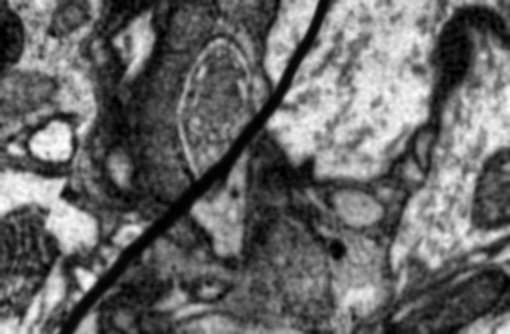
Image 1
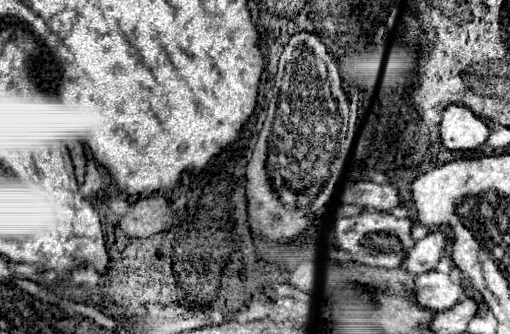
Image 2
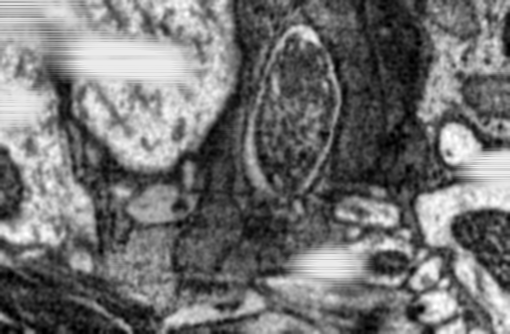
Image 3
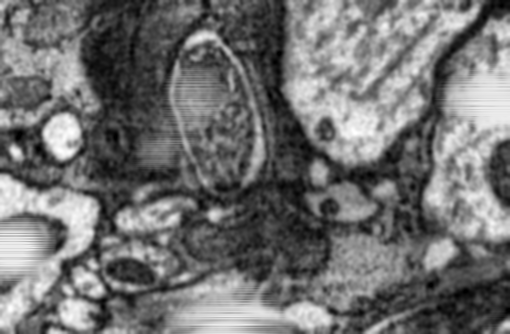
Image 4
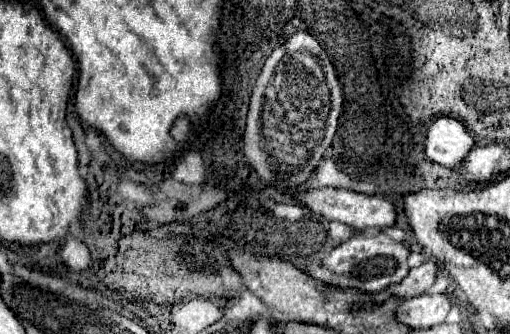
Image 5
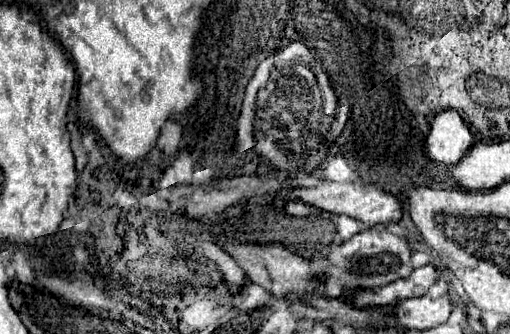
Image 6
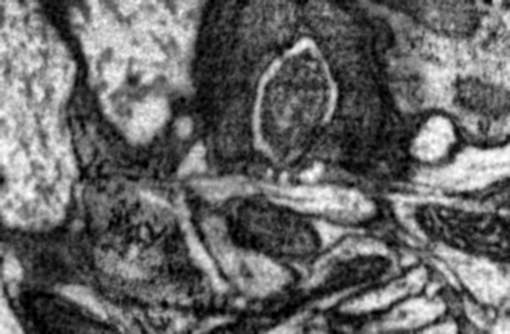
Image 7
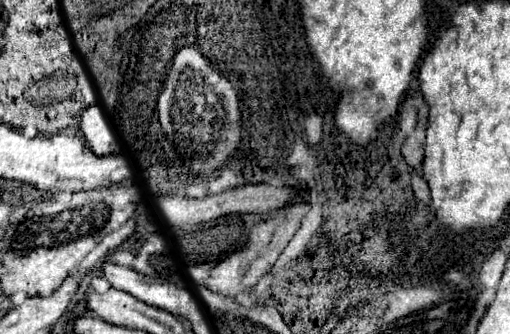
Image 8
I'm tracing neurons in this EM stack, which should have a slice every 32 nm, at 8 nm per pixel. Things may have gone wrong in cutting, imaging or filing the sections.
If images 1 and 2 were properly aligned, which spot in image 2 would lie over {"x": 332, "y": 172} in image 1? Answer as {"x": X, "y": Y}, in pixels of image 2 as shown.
{"x": 160, "y": 183}

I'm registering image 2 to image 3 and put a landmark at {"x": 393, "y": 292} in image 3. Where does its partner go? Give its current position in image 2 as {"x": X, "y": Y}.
{"x": 381, "y": 273}

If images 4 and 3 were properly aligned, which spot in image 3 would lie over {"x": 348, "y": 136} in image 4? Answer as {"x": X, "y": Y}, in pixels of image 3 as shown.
{"x": 157, "y": 136}

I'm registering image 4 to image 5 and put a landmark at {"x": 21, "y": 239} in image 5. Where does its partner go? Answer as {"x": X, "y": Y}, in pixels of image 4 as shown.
{"x": 497, "y": 236}

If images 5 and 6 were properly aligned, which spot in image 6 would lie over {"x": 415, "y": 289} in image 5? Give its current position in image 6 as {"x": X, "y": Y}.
{"x": 420, "y": 287}

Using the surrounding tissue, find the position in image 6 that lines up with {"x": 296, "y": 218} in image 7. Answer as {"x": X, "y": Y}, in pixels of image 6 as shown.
{"x": 317, "y": 214}

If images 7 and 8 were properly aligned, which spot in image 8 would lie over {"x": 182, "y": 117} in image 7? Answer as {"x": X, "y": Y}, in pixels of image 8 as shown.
{"x": 320, "y": 121}

